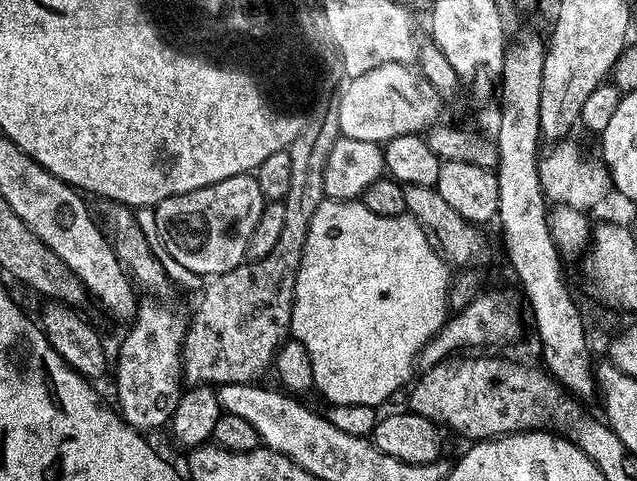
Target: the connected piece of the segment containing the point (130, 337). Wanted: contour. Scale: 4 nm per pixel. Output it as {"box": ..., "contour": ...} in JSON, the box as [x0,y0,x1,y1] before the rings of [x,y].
{"box":[117,298,187,434],"contour":[[[145,298],[137,305],[137,311],[128,325],[129,333],[117,348],[117,404],[123,419],[142,434],[150,434],[156,428],[164,429],[173,416],[175,406],[183,391],[181,349],[185,347],[187,316],[176,312],[169,304],[160,304],[160,299]]]}

